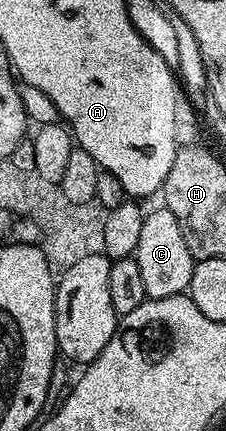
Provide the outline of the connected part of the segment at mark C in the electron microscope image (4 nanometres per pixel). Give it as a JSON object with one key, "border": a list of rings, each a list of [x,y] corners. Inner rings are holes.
{"border":[[[157,205],[153,211],[149,210],[145,214],[134,258],[150,299],[185,294],[197,264],[186,245],[186,237],[182,237],[182,225],[178,225],[178,217],[174,217],[174,213],[170,213],[170,209],[163,205]]]}

